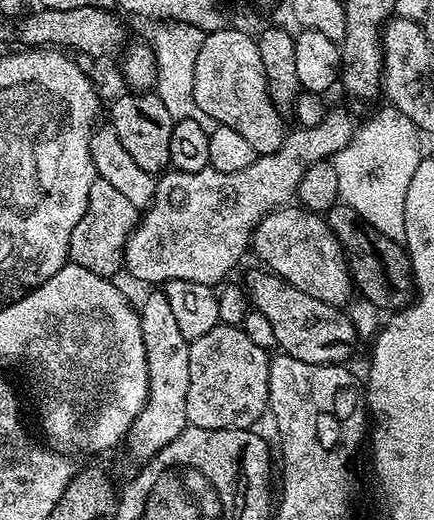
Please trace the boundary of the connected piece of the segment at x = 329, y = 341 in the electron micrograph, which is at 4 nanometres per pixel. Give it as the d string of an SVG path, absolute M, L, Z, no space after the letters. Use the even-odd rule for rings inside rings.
M262 268L255 269L247 277L245 292L250 304L267 320L275 341L282 352L293 359L301 359L314 365L333 365L346 362L355 345L357 330L350 316L342 308L313 299L305 291L297 291L285 279ZM260 269L260 270L259 270ZM263 272L263 273L262 273Z

